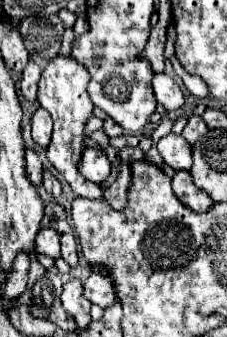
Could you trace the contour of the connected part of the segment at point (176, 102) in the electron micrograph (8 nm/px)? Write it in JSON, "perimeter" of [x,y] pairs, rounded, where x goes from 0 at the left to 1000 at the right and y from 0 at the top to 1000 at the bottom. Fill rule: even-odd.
{"perimeter":[[[736,217],[674,228],[674,270],[683,270],[692,306],[709,306],[736,329],[780,329],[815,312],[806,270]]]}

